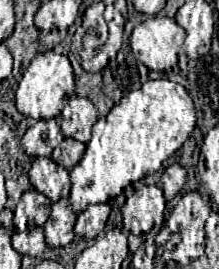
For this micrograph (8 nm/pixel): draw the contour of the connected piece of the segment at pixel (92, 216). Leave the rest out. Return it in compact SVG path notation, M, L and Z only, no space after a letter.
M93 204L93 206L89 206L85 212L77 214L75 234L85 238L85 240L95 238L105 228L109 212L111 212L109 204Z

